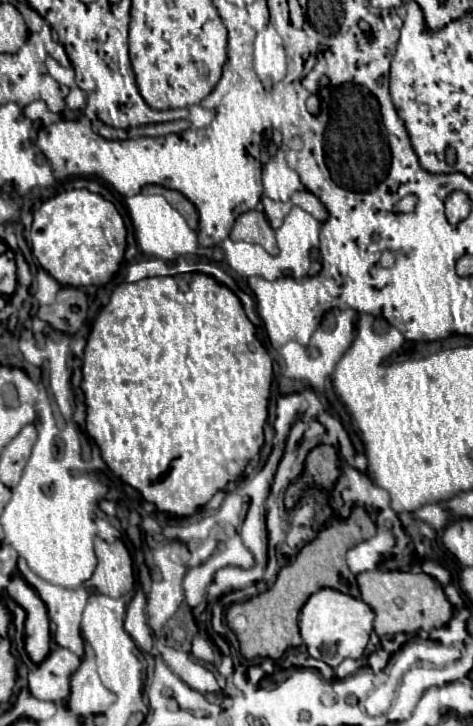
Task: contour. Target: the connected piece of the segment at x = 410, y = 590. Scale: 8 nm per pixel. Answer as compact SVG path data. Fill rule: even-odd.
M364 571L358 575L362 601L368 603L376 615L374 631L382 637L388 633L414 633L418 629L432 631L444 627L452 617L452 603L442 591L442 585L428 573L404 571Z

